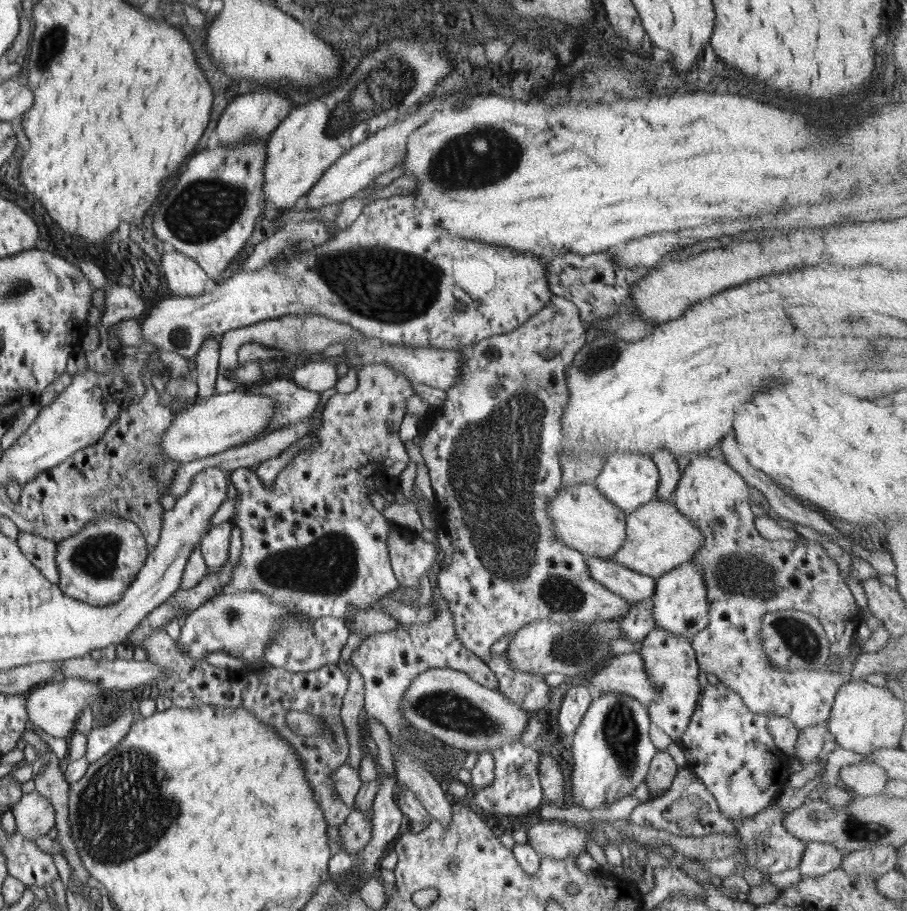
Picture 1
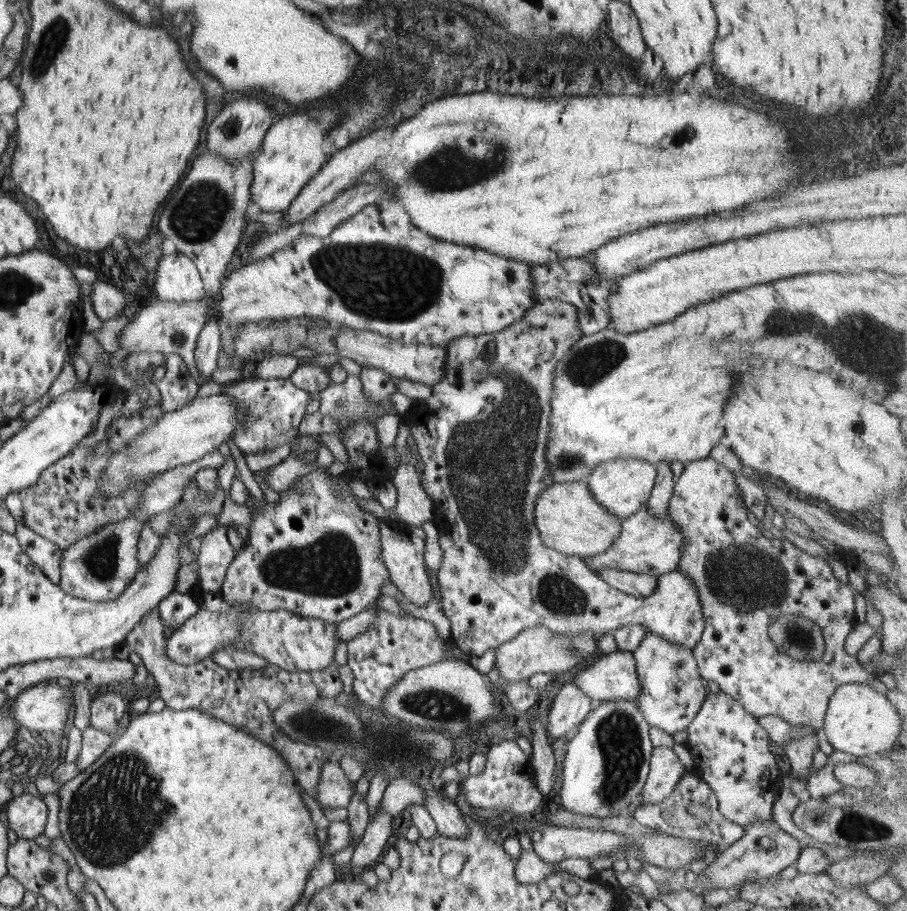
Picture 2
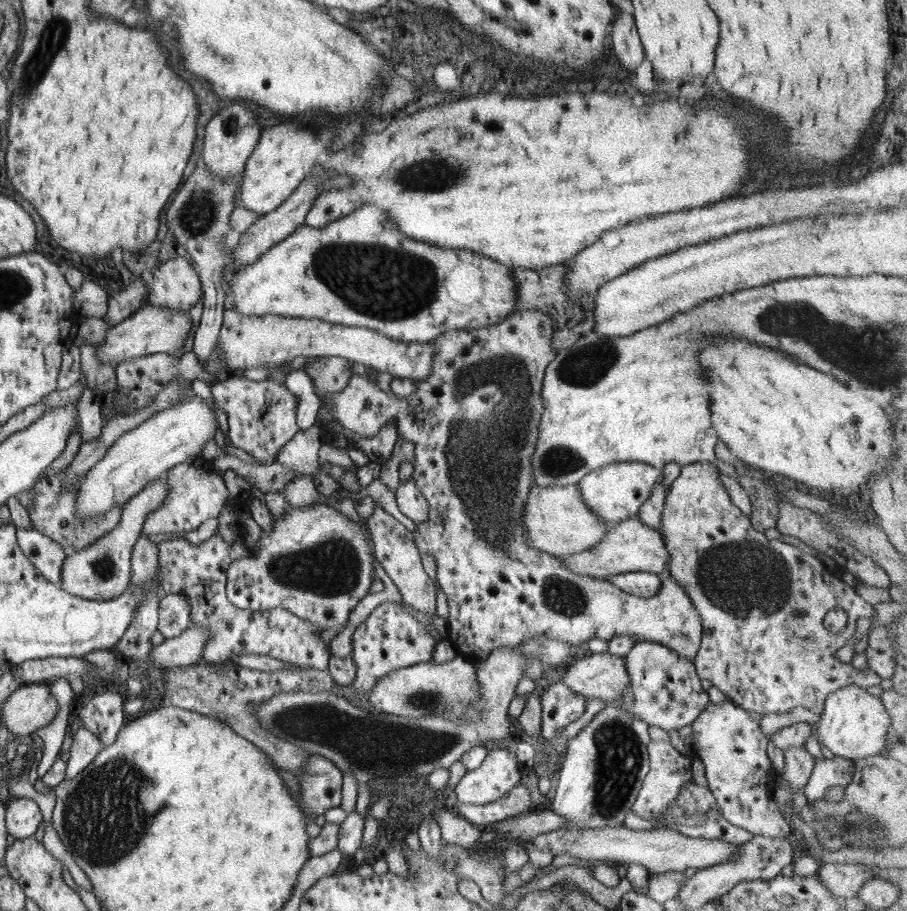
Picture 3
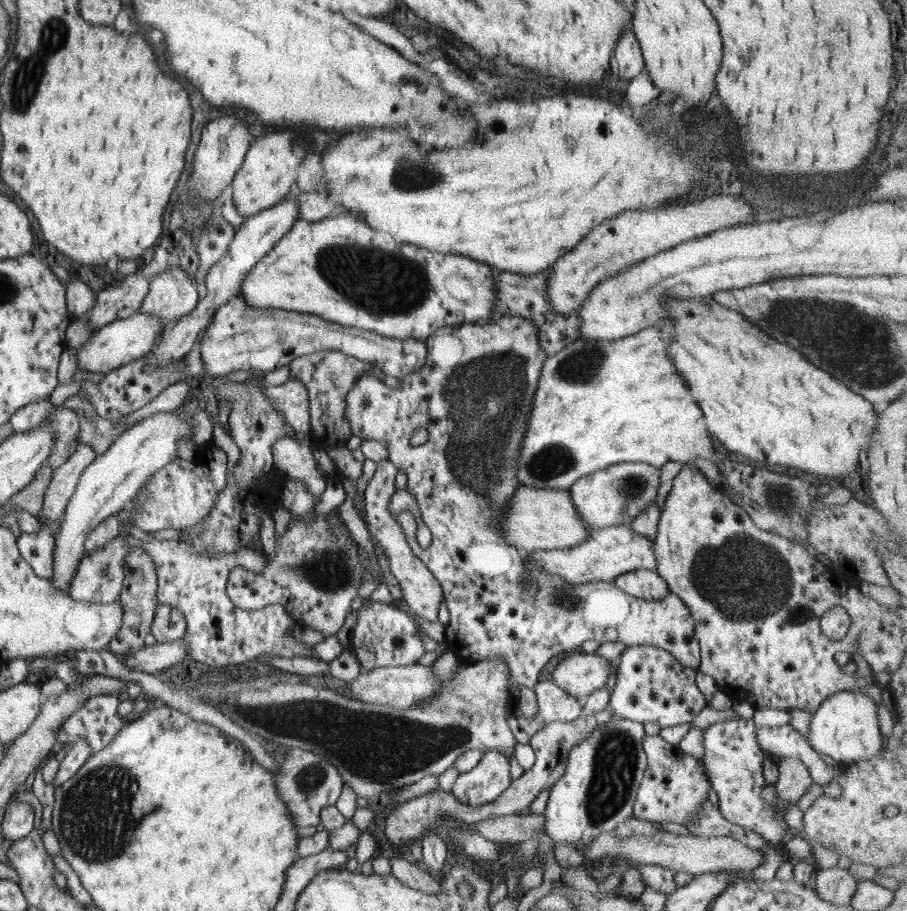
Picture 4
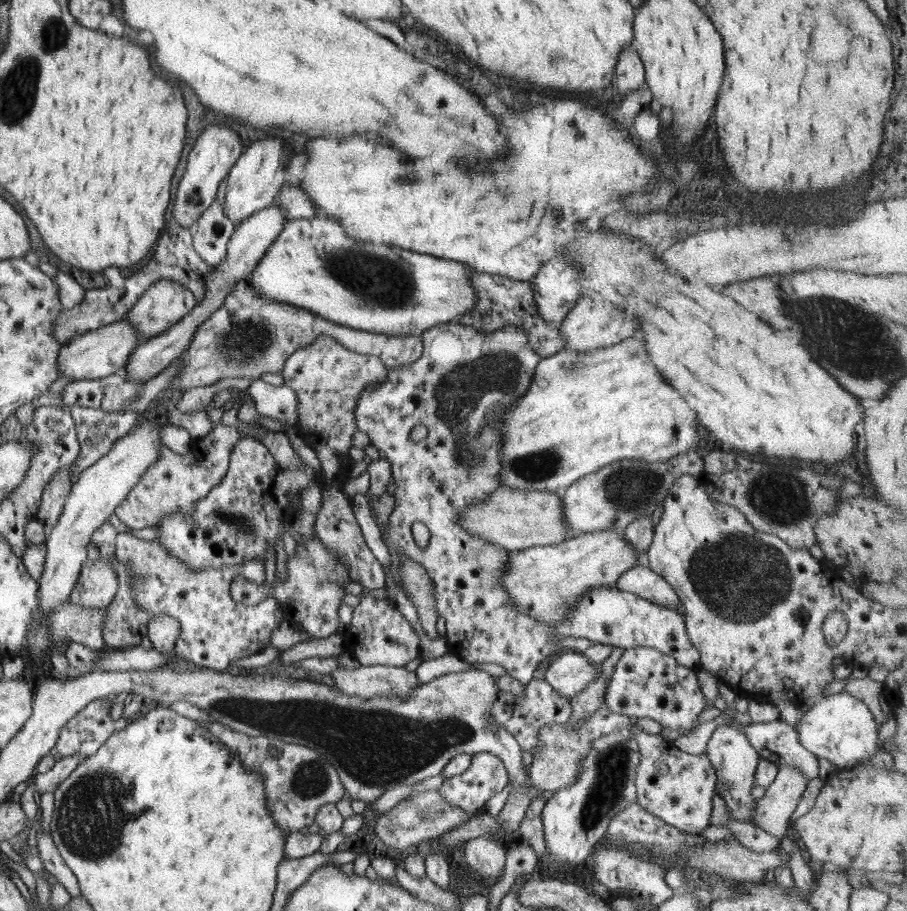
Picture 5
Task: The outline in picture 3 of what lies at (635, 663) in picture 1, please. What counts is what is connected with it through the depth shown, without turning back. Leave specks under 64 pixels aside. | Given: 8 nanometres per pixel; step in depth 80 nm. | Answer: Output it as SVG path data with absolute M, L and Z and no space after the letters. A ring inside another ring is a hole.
M608 652L599 654L586 653L576 659L562 677L562 682L576 694L586 697L588 700L598 699L605 703L616 702L623 694L625 688L629 688L629 674L624 657L614 656Z

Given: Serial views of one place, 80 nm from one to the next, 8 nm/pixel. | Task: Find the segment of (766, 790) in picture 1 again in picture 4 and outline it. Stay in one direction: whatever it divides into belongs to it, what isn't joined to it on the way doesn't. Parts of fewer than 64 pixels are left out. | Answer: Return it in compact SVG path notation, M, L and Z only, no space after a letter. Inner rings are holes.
M742 717L738 720L724 720L703 728L705 774L717 794L717 804L722 816L744 828L749 828L763 836L772 844L783 840L788 830L786 821L775 813L773 806L767 804L760 792L767 784L764 781L764 756L752 720Z

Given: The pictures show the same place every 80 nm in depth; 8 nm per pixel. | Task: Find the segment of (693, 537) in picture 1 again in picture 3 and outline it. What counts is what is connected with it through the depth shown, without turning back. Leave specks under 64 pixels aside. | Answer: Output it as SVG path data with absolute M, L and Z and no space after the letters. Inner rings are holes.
M638 515L620 521L611 527L604 535L602 542L598 542L590 550L585 550L578 554L557 556L566 570L570 570L572 574L588 575L588 578L596 578L596 580L607 579L610 575L626 574L628 572L652 572L656 575L666 574L666 568L669 563L669 550L665 545L665 538L660 529L646 526Z

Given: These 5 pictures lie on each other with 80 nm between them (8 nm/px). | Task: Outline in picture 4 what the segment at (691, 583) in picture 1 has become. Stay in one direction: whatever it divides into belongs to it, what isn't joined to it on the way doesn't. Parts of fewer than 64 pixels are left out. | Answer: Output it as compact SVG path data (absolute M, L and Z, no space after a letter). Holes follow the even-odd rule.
M504 315L500 320L493 323L477 323L464 325L446 325L432 333L426 340L428 347L427 361L418 369L416 373L412 373L406 377L398 378L401 382L399 389L393 389L385 385L384 382L373 376L362 376L357 378L355 385L348 391L345 398L345 417L348 419L351 434L361 436L361 440L370 439L388 442L389 458L398 468L406 471L408 476L407 489L416 497L419 509L421 510L422 522L428 526L432 534L432 540L428 548L422 548L416 541L416 523L411 512L400 512L395 516L396 520L401 524L406 540L410 545L412 552L418 555L418 558L424 562L428 570L432 572L434 578L440 584L443 592L448 612L450 612L450 622L445 627L444 638L448 651L458 659L460 663L473 665L474 663L488 660L488 658L504 658L511 670L511 676L514 681L526 687L533 688L538 683L538 674L540 670L548 664L548 661L555 655L564 651L578 651L582 643L592 640L600 645L606 642L622 642L624 646L656 646L666 650L676 660L680 661L683 666L689 666L693 669L699 667L701 661L701 651L696 640L696 629L694 626L694 618L692 612L688 610L688 606L678 598L677 594L670 591L666 598L660 601L647 601L642 598L631 596L622 590L619 590L613 582L590 582L586 584L568 584L564 582L560 575L548 574L548 572L536 572L534 578L528 574L527 560L525 555L528 552L511 545L506 542L505 536L499 527L499 520L505 514L507 506L511 504L513 494L521 486L518 478L518 461L520 444L523 444L523 438L527 429L529 416L533 409L533 398L538 386L540 371L542 365L547 360L547 354L544 352L539 341L539 333L541 330L535 325L535 322L521 316ZM418 428L426 428L428 439L419 446L412 447L409 445L409 439L412 434L418 431Z

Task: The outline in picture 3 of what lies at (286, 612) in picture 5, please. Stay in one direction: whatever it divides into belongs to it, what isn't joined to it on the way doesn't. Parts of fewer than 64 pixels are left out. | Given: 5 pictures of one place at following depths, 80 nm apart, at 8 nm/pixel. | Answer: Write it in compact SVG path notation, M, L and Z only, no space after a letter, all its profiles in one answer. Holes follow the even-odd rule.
M313 503L305 507L287 507L284 518L273 518L269 534L263 534L258 547L248 556L232 561L227 571L227 600L240 609L266 611L280 608L292 612L300 620L312 622L322 630L345 626L356 605L372 586L374 578L373 540L365 521L357 524L328 504Z

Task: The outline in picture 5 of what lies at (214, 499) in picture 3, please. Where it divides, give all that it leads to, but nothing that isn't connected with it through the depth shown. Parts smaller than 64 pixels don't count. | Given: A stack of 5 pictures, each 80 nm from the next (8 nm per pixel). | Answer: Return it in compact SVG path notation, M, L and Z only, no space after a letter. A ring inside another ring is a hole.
M221 420L220 425L216 425L216 427L214 425L208 436L192 439L188 454L171 455L169 448L161 444L159 460L146 469L140 482L130 491L124 502L118 505L115 510L116 516L129 528L144 529L159 526L167 514L193 512L195 502L204 498L214 486L220 484L221 479L228 472L231 448L238 442L238 439L239 436L236 435L234 428L223 425Z

